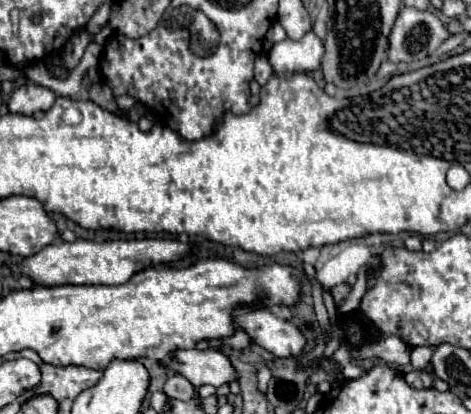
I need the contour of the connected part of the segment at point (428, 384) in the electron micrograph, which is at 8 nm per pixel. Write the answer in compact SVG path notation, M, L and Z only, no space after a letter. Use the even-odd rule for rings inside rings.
M429 363L425 369L421 371L407 371L405 373L405 379L407 383L413 387L413 389L431 389L435 385L435 375L433 375L433 365Z

